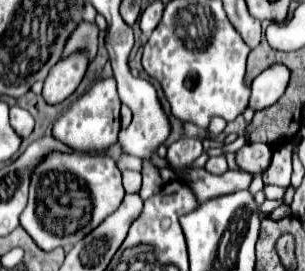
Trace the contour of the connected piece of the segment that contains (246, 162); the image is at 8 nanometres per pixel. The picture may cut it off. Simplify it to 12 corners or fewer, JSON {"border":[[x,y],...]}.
{"border":[[246,144],[236,152],[238,168],[250,174],[268,168],[268,144]]}

